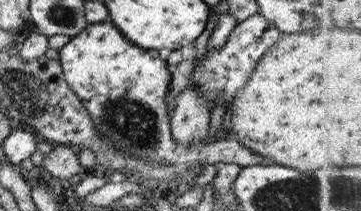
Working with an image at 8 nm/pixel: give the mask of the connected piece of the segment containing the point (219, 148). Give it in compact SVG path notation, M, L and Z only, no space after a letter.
M108 20L87 24L82 31L70 38L58 50L58 61L64 82L68 84L72 93L78 97L80 105L87 110L86 112L88 112L96 133L104 141L108 141L108 145L114 145L128 157L140 158L146 163L162 162L177 167L184 167L193 161L206 164L236 164L239 167L254 164L264 165L265 163L265 159L260 154L255 154L232 138L219 142L213 140L192 142L192 144L186 144L186 146L176 144L170 136L170 120L166 116L166 112L168 112L166 95L171 81L166 61L160 59L156 50L140 49L140 47L126 41L118 33L118 29Z

